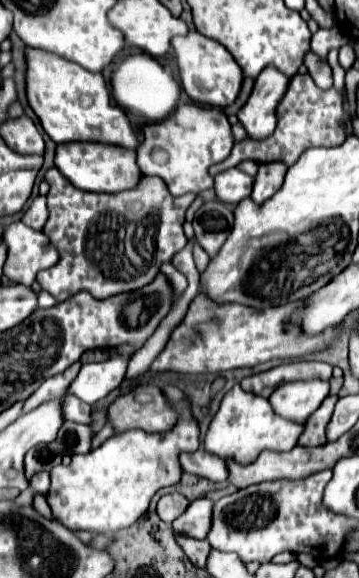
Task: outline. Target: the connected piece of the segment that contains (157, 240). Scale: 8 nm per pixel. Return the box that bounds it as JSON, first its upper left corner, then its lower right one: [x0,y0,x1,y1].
[36,167,196,301]

